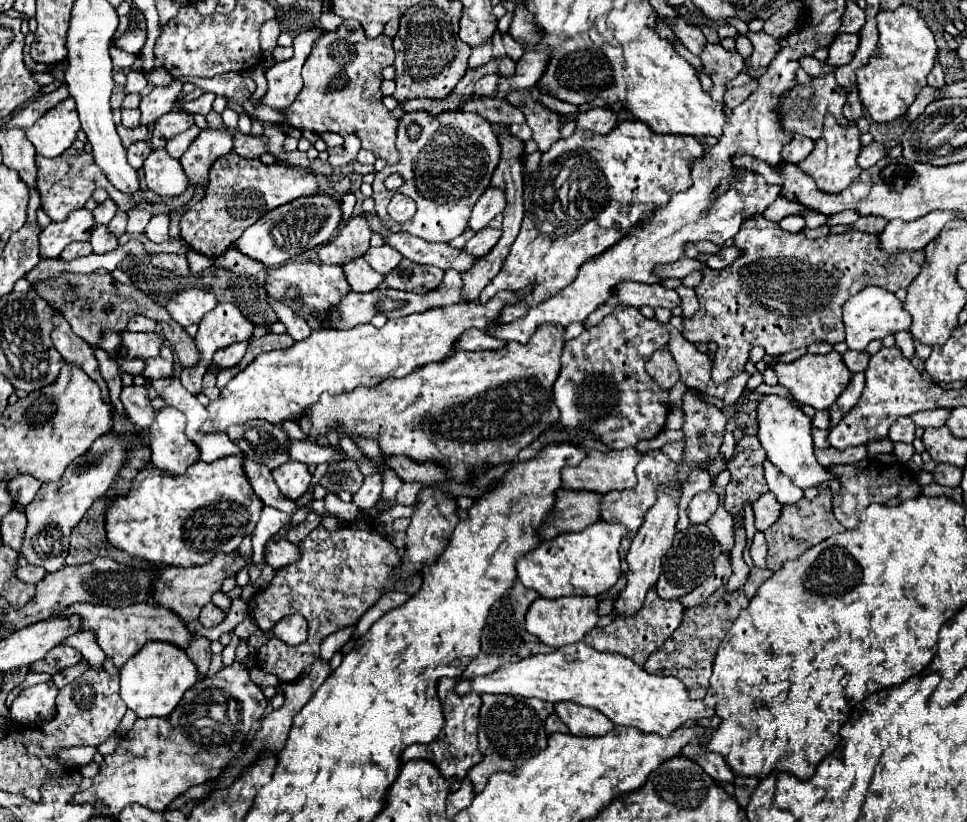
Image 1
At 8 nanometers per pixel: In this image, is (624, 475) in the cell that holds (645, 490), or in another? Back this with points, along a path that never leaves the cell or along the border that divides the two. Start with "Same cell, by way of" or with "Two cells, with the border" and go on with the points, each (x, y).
Two cells, with the border (602, 495), (635, 488), (637, 485), (635, 468), (638, 461), (641, 460), (642, 454)

